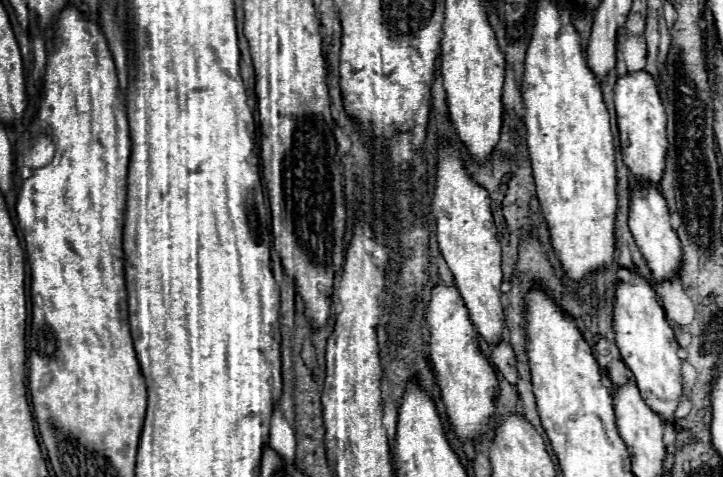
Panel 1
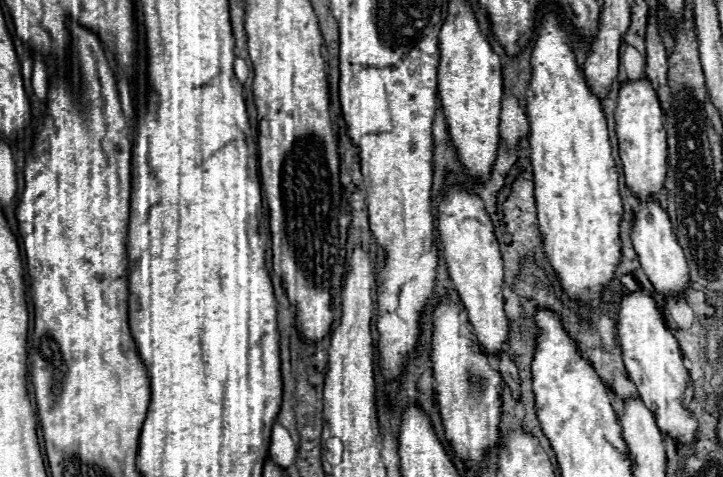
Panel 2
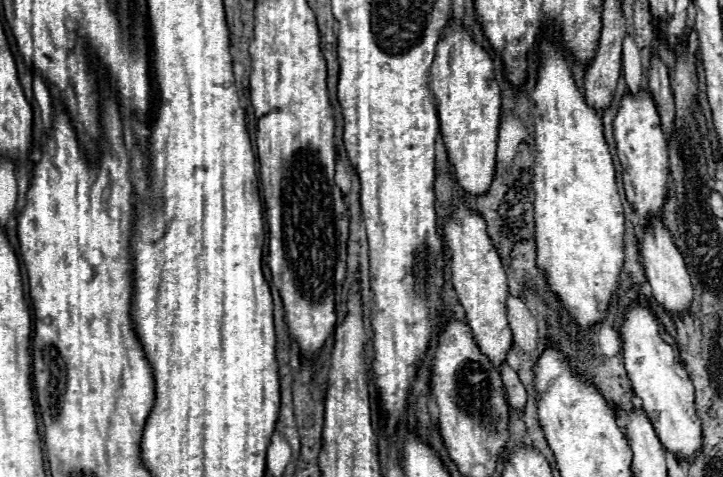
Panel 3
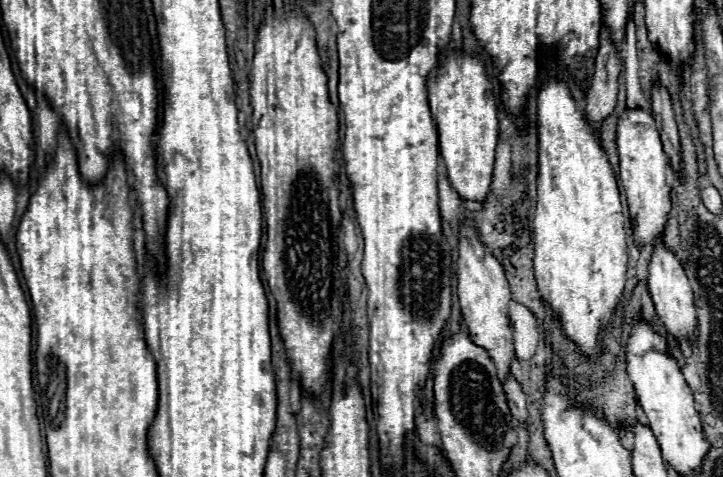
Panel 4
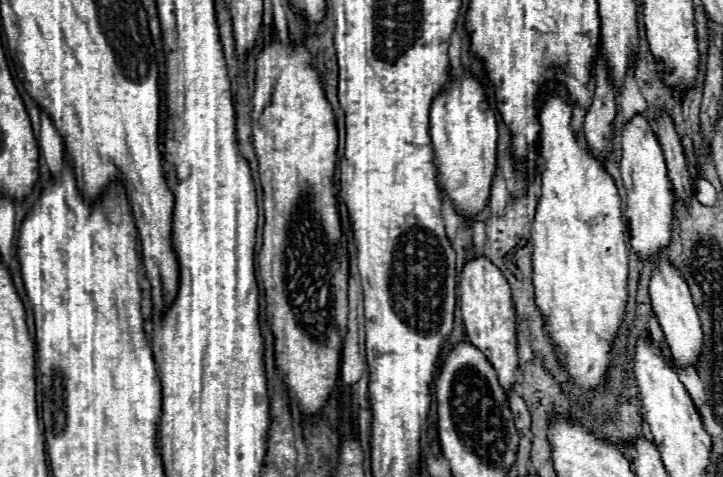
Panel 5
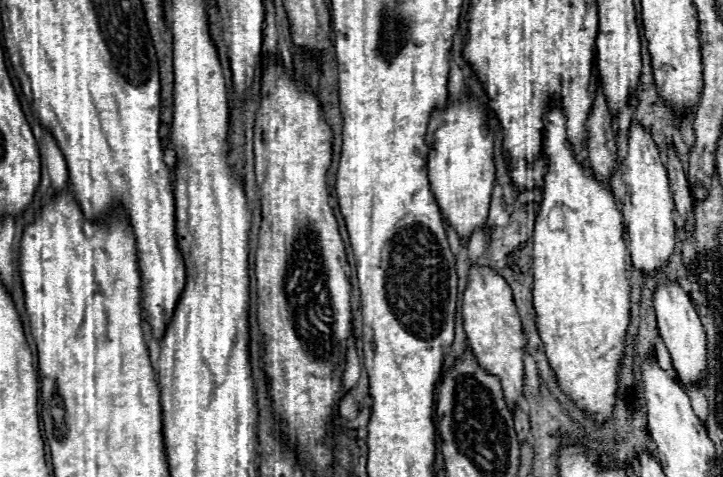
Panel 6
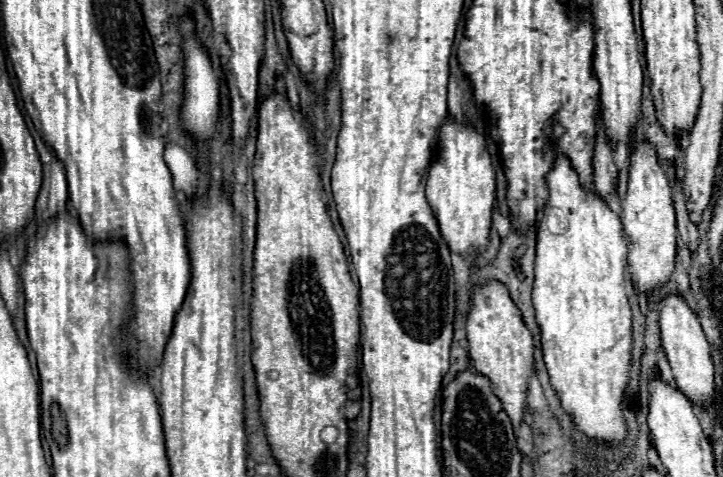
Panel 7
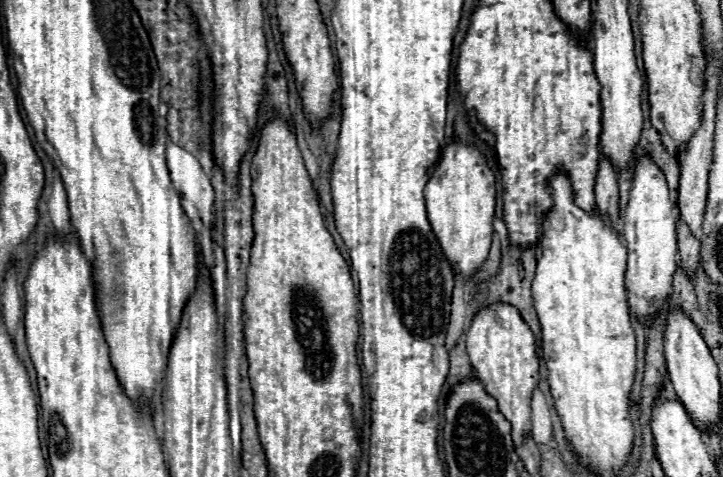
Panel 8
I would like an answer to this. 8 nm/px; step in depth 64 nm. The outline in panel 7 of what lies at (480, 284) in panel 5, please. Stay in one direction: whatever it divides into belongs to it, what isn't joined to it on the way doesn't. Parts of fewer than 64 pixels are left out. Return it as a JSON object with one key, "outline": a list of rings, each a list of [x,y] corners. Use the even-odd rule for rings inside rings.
{"outline":[[[488,282],[472,290],[472,310],[466,322],[468,354],[478,374],[486,376],[492,384],[492,392],[500,398],[502,410],[512,420],[514,432],[528,414],[528,380],[534,368],[534,344],[532,334],[526,328],[516,304],[506,296],[506,288],[498,282]]]}

